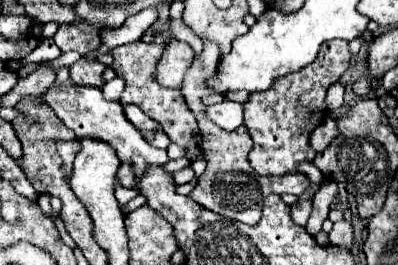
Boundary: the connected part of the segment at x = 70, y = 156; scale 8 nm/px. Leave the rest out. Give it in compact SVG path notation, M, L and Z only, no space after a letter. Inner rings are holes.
M72 140L72 142L58 142L56 146L58 146L58 152L60 152L62 160L64 160L64 168L66 168L66 182L68 182L68 174L70 174L70 170L72 170L72 162L74 162L76 152L80 150L80 144L78 144L76 140Z

